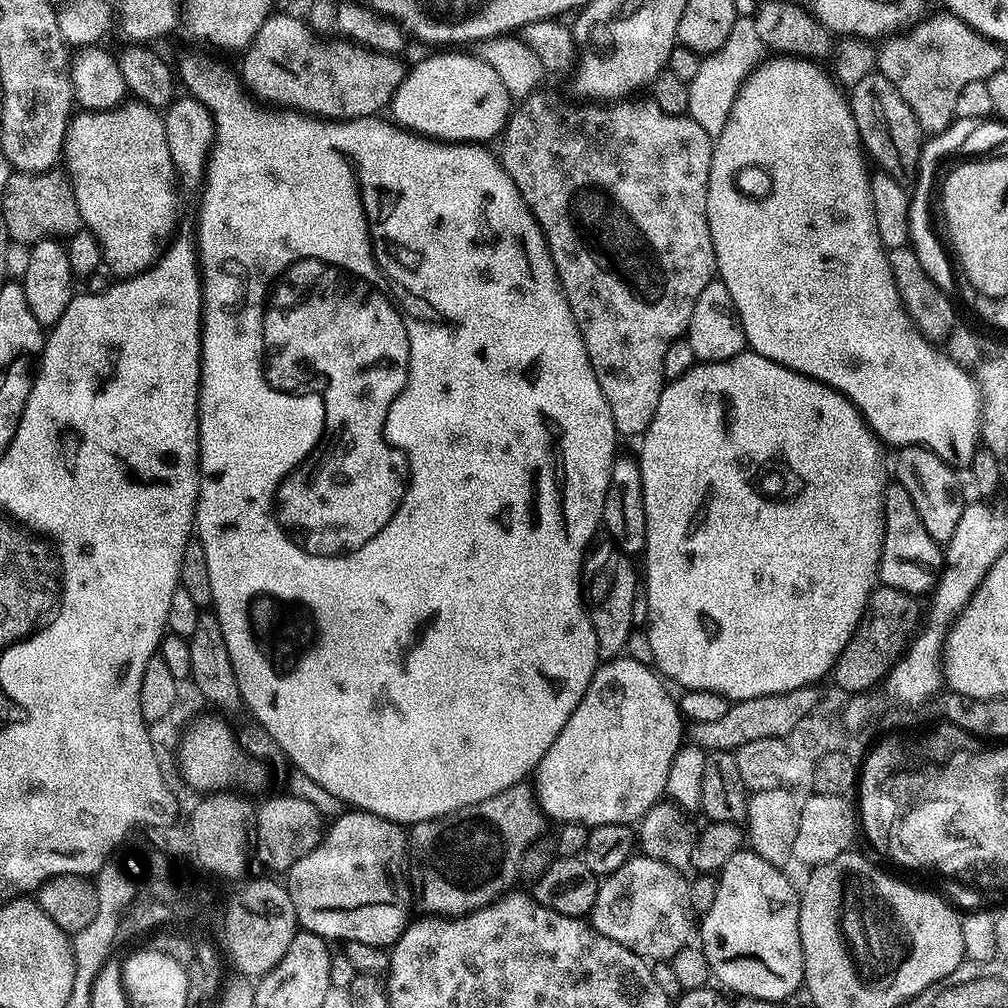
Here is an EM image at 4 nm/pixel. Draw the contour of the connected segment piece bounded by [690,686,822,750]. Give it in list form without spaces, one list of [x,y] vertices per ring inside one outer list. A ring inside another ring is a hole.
[[[809,686],[790,690],[782,694],[766,694],[762,698],[737,700],[729,703],[726,714],[719,722],[702,722],[692,724],[690,734],[696,738],[695,743],[705,750],[735,750],[760,738],[787,738],[791,730],[806,714],[819,709],[819,687]]]

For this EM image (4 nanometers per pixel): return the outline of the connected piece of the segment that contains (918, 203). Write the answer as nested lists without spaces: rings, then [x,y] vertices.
[[[955,119],[952,121],[950,127],[942,132],[937,132],[931,135],[928,139],[923,141],[920,148],[919,156],[919,170],[917,172],[917,182],[913,185],[910,197],[910,234],[908,235],[909,245],[915,250],[915,254],[918,257],[918,262],[921,263],[922,270],[929,275],[930,280],[934,282],[936,286],[943,293],[951,295],[954,292],[956,282],[954,280],[954,274],[956,275],[953,263],[952,266],[948,260],[949,253],[947,249],[943,248],[937,234],[932,230],[932,216],[930,214],[930,194],[932,192],[932,186],[934,184],[934,176],[936,174],[936,168],[940,160],[944,156],[950,154],[956,154],[965,139],[975,131],[980,122],[976,119]]]

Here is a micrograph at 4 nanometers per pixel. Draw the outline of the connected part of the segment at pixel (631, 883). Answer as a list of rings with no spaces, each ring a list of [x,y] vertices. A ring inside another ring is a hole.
[[[633,854],[618,870],[600,880],[598,898],[590,913],[593,931],[626,946],[631,952],[637,952],[649,962],[656,960],[671,961],[672,955],[679,948],[685,947],[688,940],[688,902],[689,881],[664,861],[655,860],[643,854]]]

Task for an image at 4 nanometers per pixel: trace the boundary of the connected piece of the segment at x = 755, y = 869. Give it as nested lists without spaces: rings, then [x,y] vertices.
[[[741,850],[734,854],[734,858],[730,858],[730,862],[726,862],[726,866],[720,869],[718,879],[716,881],[717,893],[714,895],[713,906],[706,913],[703,913],[700,924],[700,940],[699,947],[704,949],[708,965],[712,968],[713,977],[718,981],[721,980],[726,987],[736,996],[753,996],[754,998],[762,998],[763,1000],[775,1000],[783,1002],[787,996],[792,996],[796,991],[801,991],[804,983],[804,955],[802,954],[802,942],[800,941],[800,892],[783,876],[781,869],[777,865],[766,862],[766,858],[762,858],[757,852],[751,850]]]

